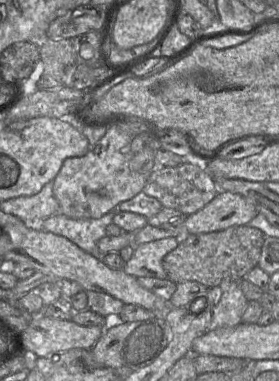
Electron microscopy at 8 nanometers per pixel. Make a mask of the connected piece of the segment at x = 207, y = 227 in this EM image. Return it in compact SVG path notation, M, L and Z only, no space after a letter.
M218 191L202 209L188 215L183 223L187 234L201 234L247 225L258 211L240 194Z

